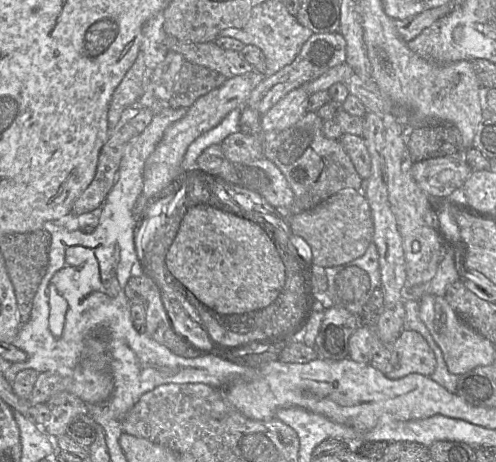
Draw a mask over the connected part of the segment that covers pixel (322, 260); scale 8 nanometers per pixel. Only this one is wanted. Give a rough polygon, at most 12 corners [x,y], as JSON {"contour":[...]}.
{"contour":[[342,189],[290,216],[328,268],[361,257],[374,225],[366,197]]}

